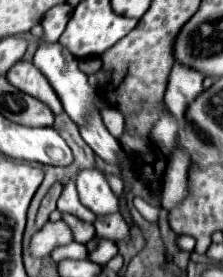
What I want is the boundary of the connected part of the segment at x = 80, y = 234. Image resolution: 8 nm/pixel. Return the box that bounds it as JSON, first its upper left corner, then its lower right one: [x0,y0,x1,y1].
[62,214,96,244]

